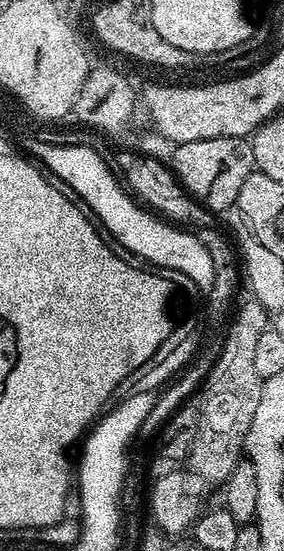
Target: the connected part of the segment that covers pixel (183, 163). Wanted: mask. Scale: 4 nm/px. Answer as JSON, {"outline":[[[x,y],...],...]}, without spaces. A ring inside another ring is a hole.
{"outline":[[[210,137],[202,141],[186,141],[175,144],[171,150],[170,170],[177,182],[188,195],[213,213],[227,212],[235,207],[246,177],[256,171],[252,144],[244,137]]]}

